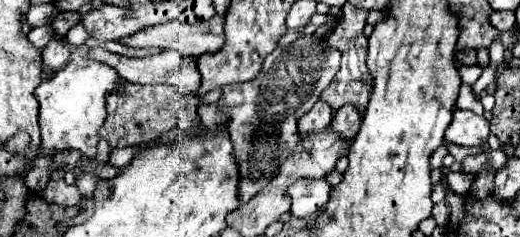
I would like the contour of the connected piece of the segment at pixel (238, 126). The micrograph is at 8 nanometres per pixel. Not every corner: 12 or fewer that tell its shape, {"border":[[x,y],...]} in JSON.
{"border":[[324,37],[276,47],[256,79],[198,107],[224,125],[240,203],[276,177],[298,119],[338,73]]}

